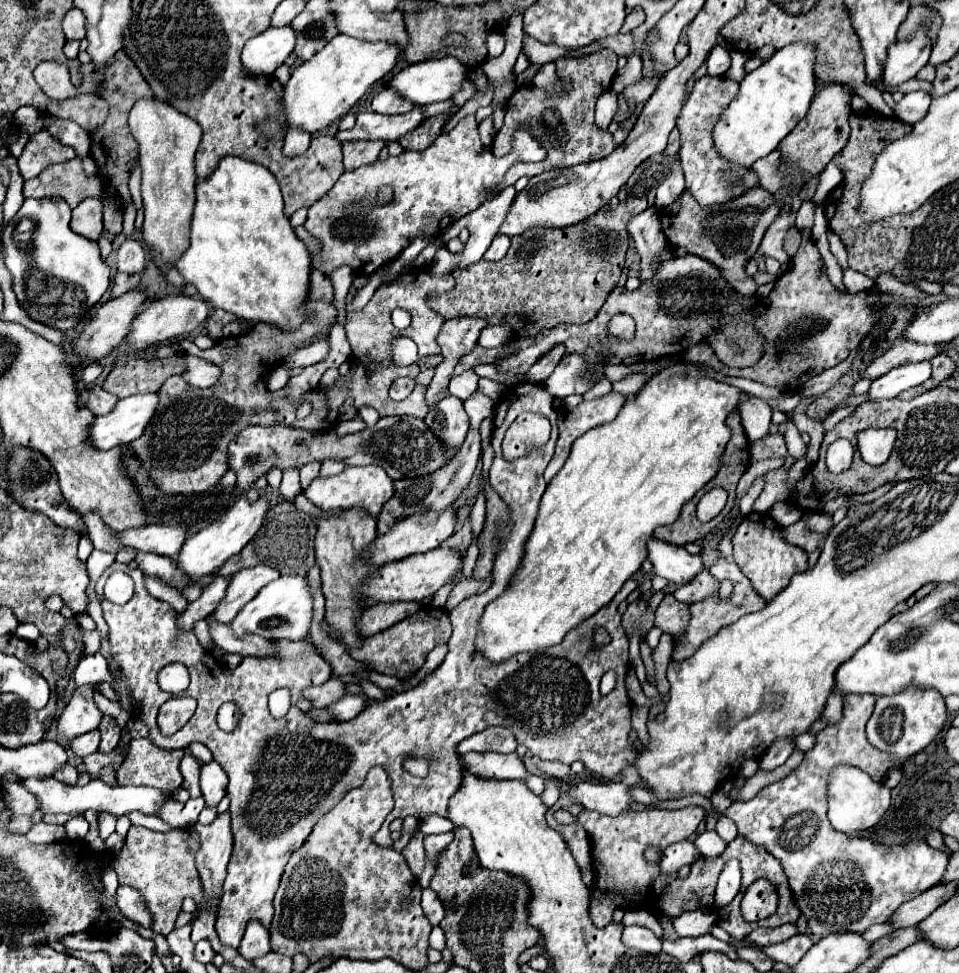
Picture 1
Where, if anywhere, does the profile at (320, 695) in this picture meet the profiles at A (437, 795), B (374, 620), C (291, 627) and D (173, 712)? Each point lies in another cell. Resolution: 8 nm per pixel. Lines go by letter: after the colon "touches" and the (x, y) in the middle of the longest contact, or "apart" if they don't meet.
A: touches (313, 685)
B: apart
C: apart
D: apart

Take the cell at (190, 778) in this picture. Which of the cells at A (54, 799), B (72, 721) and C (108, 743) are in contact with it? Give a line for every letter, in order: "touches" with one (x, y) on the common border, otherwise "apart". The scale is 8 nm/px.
A: touches (186, 790)
B: apart
C: apart

